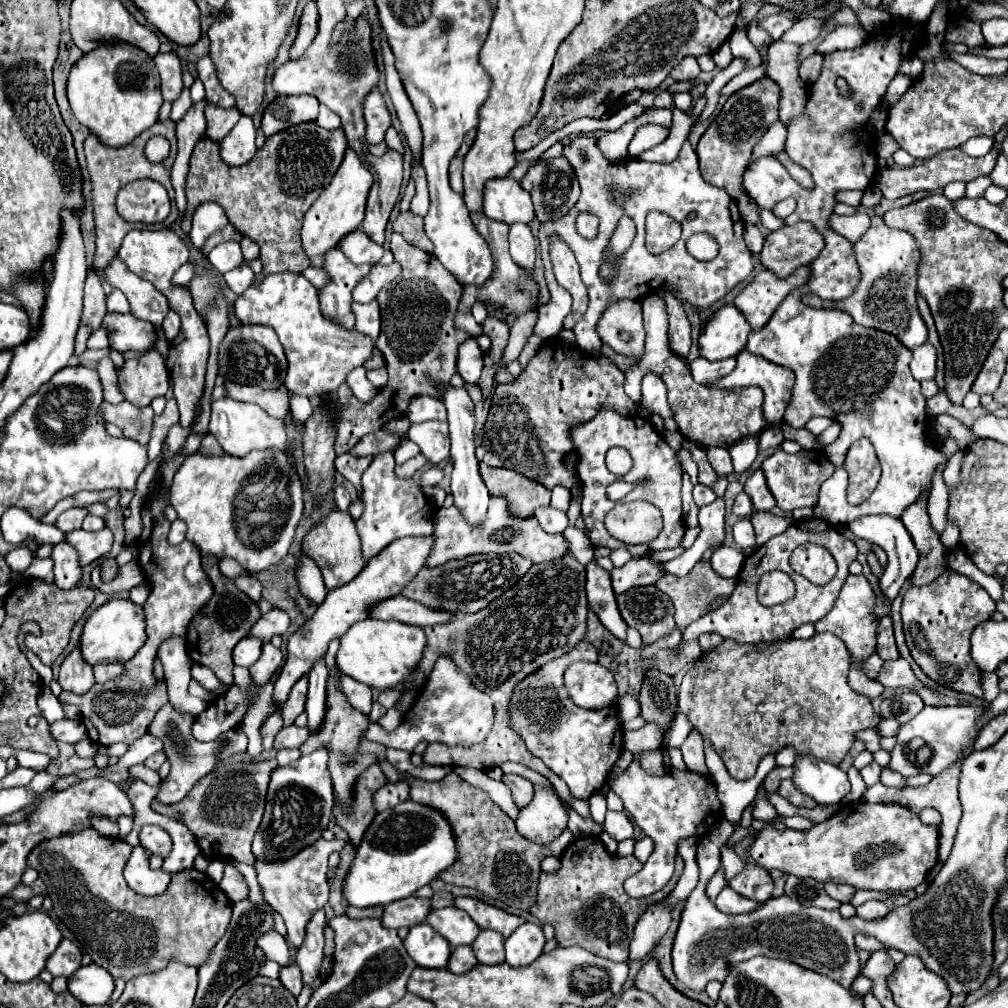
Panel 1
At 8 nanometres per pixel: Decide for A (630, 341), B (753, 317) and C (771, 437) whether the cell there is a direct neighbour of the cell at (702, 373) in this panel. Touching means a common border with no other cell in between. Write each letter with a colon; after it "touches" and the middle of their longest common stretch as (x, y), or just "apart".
A: apart
B: apart
C: apart

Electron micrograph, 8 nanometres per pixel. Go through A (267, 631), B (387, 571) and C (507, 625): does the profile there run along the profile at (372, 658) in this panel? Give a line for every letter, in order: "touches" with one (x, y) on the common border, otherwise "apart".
A: apart
B: touches (352, 624)
C: touches (423, 647)

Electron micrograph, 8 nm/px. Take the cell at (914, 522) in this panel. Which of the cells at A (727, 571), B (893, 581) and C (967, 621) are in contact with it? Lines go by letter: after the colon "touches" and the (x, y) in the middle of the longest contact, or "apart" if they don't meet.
A: apart
B: touches (914, 545)
C: touches (928, 583)

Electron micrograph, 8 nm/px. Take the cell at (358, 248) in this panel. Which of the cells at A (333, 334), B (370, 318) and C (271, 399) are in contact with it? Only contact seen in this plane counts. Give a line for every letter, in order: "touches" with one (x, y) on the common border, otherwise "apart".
A: apart
B: apart
C: apart

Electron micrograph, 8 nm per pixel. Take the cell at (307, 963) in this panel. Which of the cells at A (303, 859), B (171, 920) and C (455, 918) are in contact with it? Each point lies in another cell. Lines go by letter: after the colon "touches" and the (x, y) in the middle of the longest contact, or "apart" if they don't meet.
A: touches (305, 927)
B: apart
C: apart

